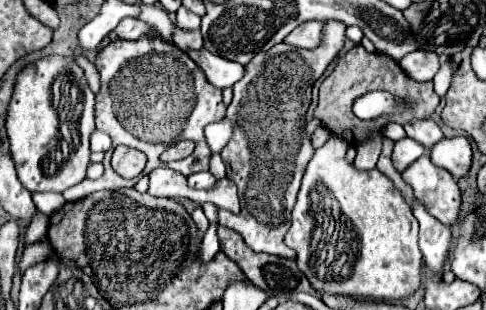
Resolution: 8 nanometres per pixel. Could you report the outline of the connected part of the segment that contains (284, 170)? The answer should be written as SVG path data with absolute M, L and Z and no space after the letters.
M325 20L321 44L313 50L301 50L283 42L275 44L267 52L255 54L253 62L245 66L245 76L233 84L233 102L227 108L227 118L235 122L235 132L221 158L227 166L227 176L241 190L241 212L233 218L223 218L221 226L239 232L253 252L295 258L295 250L285 246L283 236L291 226L291 210L303 172L315 152L305 134L305 112L311 104L313 82L345 44L345 28L339 20Z

